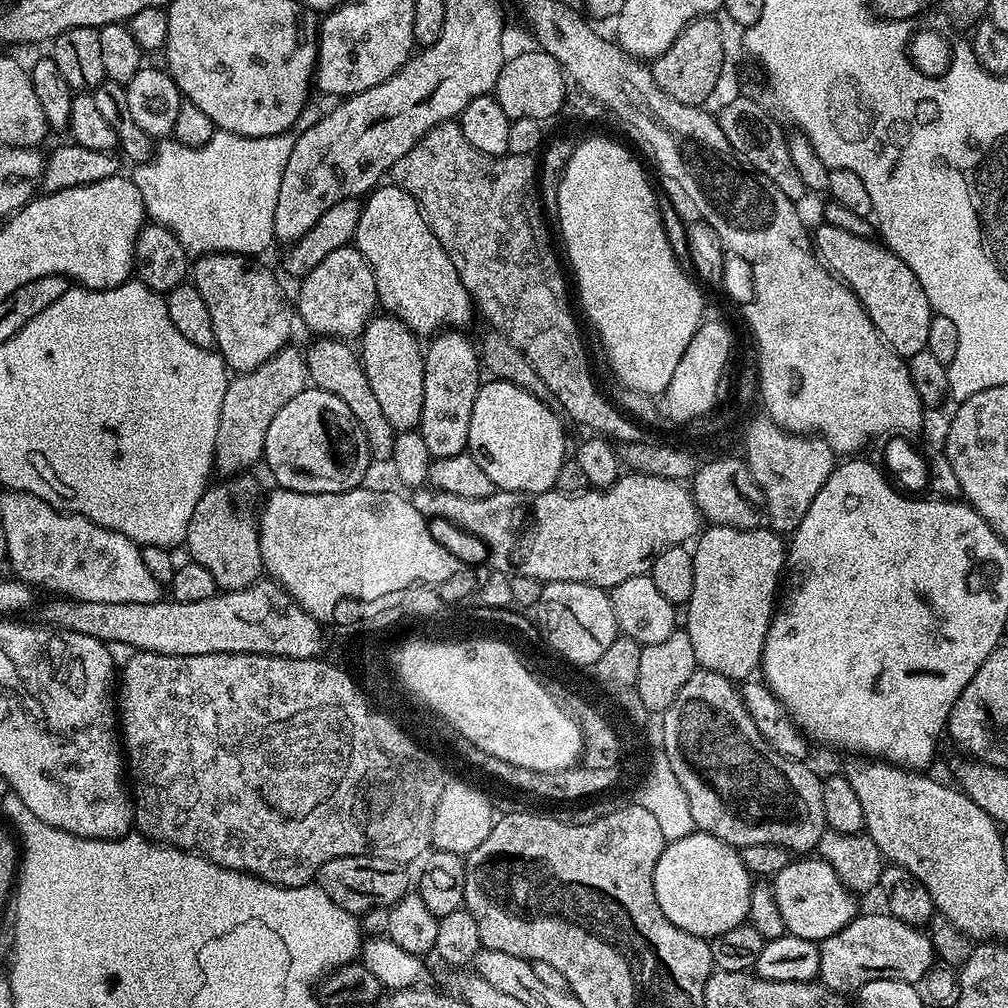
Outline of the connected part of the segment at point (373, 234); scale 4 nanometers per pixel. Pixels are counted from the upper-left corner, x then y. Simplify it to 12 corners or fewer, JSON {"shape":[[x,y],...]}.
{"shape":[[381,183],[354,246],[379,307],[420,338],[474,301],[418,202]]}

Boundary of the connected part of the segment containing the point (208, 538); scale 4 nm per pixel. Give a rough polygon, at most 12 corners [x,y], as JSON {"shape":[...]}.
{"shape":[[248,474],[204,489],[186,548],[217,582],[261,579],[262,492]]}

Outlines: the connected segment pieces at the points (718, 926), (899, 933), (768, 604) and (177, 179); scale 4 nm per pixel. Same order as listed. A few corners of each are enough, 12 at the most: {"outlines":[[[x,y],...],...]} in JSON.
{"outlines":[[[699,830],[652,875],[662,914],[705,938],[747,921],[753,877]],[[880,912],[819,941],[819,983],[915,984],[929,933]],[[713,524],[691,549],[700,668],[760,667],[786,568],[767,526]],[[168,138],[132,168],[193,257],[274,244],[295,141]]]}

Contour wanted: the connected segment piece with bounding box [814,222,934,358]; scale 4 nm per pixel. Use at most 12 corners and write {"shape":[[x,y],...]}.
{"shape":[[814,228],[820,263],[885,344],[925,351],[934,313],[914,270],[875,239]]}

